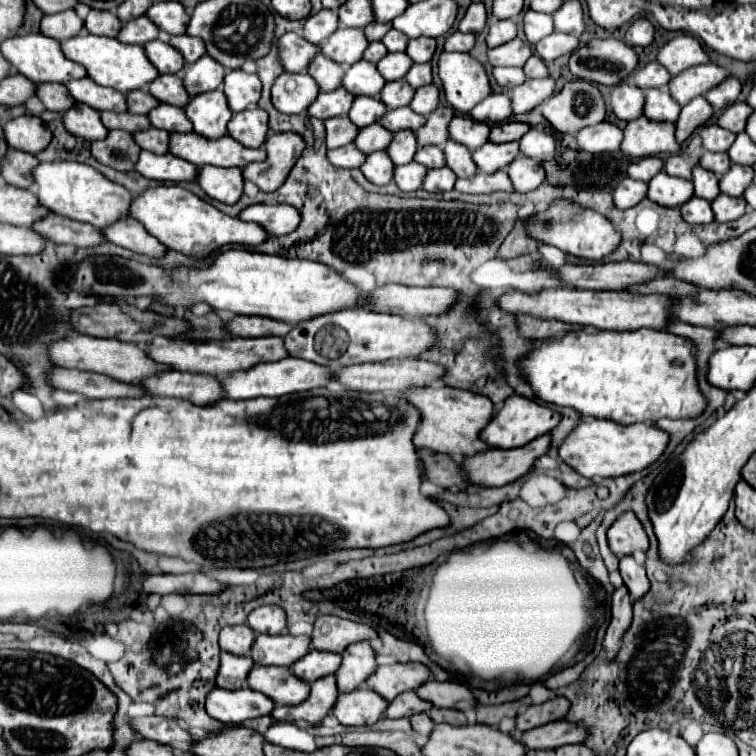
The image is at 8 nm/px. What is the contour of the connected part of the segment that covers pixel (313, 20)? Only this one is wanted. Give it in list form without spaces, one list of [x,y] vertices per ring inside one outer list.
[[[323,8],[321,12],[317,12],[317,14],[313,14],[313,16],[309,16],[305,20],[303,38],[307,38],[313,44],[319,44],[321,40],[329,38],[337,28],[339,28],[339,16],[337,16],[337,12]]]

